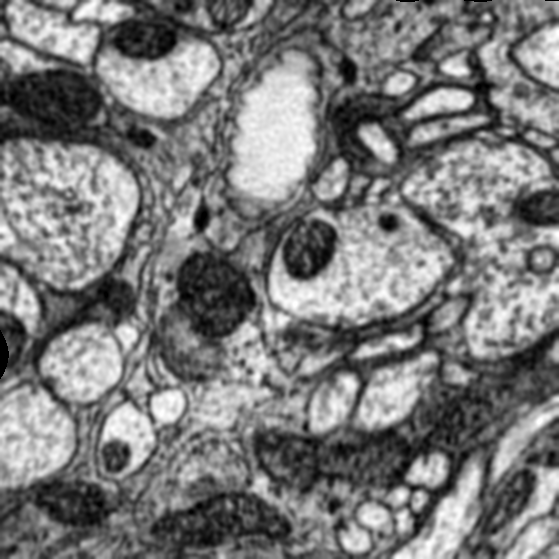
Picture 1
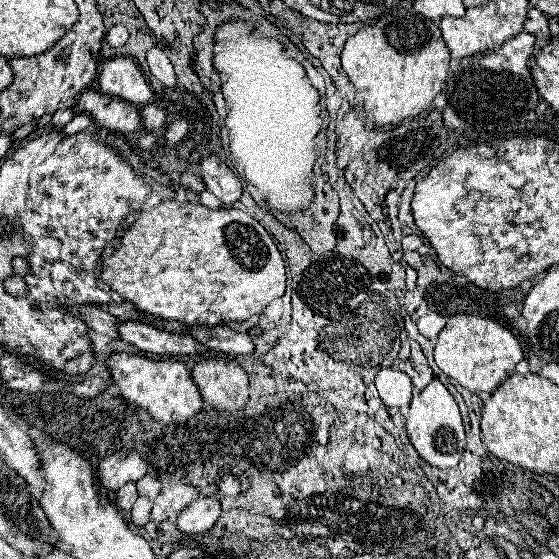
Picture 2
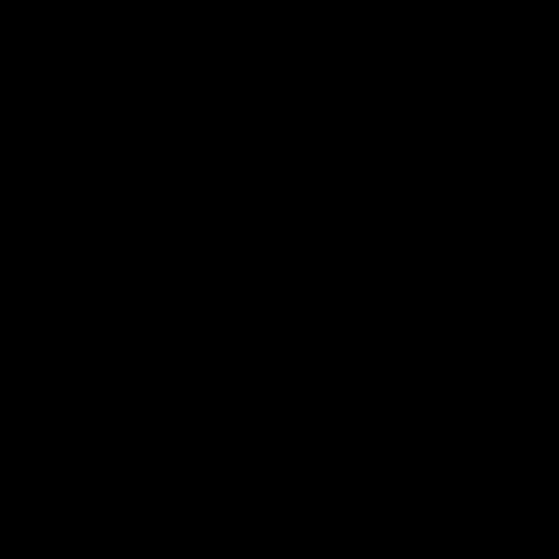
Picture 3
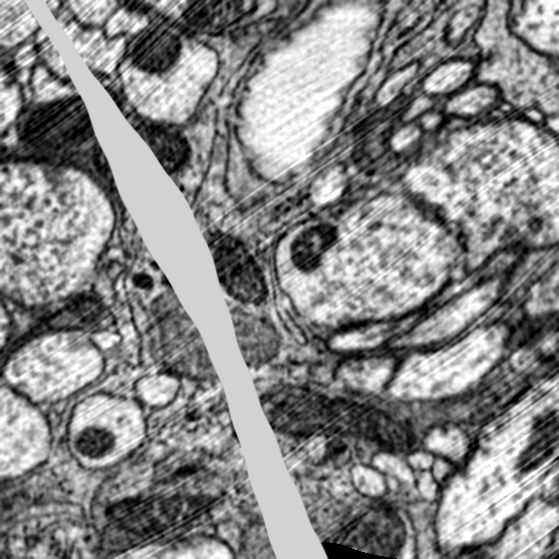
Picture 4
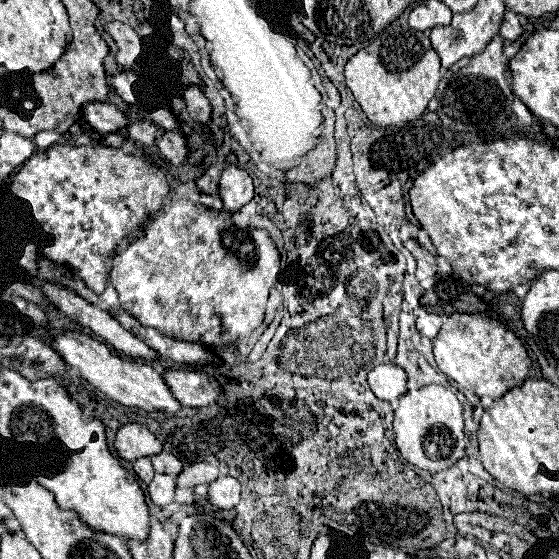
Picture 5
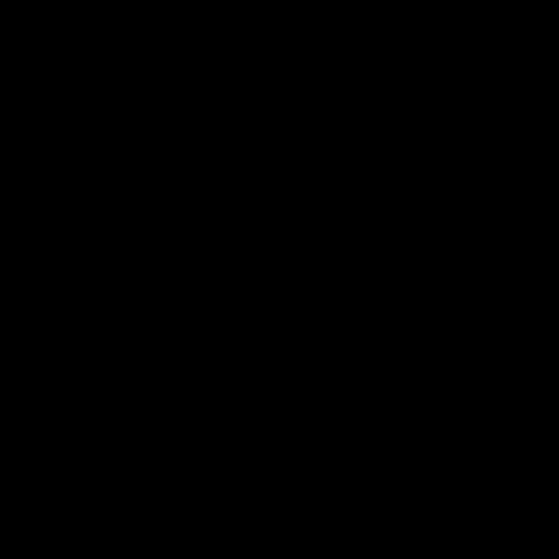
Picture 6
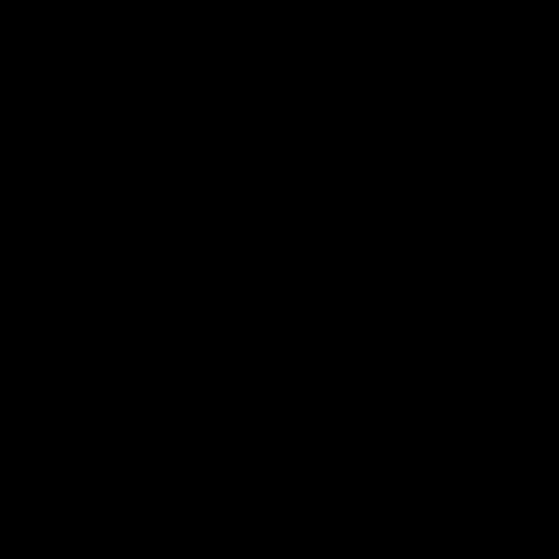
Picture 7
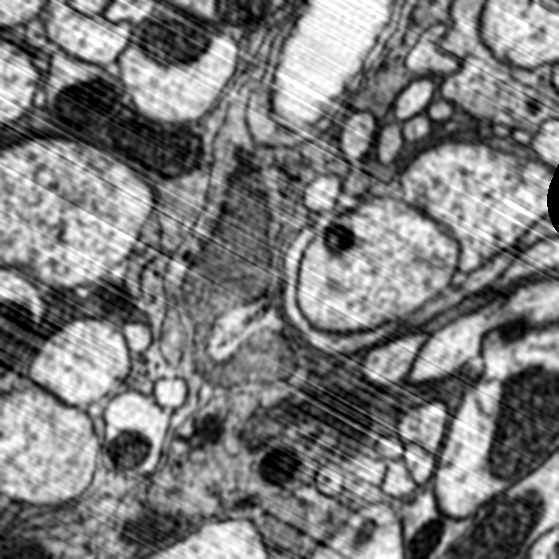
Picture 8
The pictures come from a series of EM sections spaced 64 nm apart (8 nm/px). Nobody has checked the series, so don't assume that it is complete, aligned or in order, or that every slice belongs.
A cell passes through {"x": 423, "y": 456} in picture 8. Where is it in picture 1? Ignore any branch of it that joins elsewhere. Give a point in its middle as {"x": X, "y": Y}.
{"x": 420, "y": 501}

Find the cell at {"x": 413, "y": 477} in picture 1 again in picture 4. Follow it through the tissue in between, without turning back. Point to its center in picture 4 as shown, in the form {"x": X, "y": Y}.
{"x": 449, "y": 441}

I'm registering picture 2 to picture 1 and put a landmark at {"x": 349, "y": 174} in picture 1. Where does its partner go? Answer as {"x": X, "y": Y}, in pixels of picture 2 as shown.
{"x": 201, "y": 169}

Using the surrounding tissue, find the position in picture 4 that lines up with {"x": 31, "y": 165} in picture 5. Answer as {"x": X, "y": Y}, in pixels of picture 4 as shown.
{"x": 546, "y": 140}

